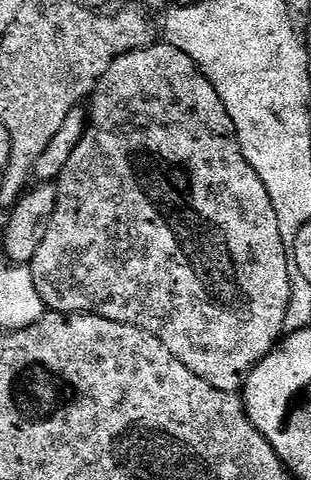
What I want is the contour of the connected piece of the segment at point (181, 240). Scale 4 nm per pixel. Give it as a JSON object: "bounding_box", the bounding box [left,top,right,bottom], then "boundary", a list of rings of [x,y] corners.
{"bounding_box":[28,42,290,393],"boundary":[[[155,42],[147,48],[138,48],[116,58],[89,97],[84,136],[80,138],[76,150],[72,150],[72,158],[68,158],[68,166],[64,166],[56,183],[58,197],[52,226],[48,226],[48,234],[44,234],[40,250],[36,250],[36,258],[32,258],[28,266],[47,309],[52,312],[85,312],[88,316],[136,326],[160,338],[160,342],[164,342],[164,346],[168,346],[168,350],[172,350],[172,354],[176,354],[176,358],[180,358],[180,362],[184,362],[196,378],[204,378],[208,386],[241,393],[251,369],[283,339],[282,328],[289,304],[290,256],[281,241],[278,217],[268,190],[260,180],[260,174],[248,166],[248,158],[244,158],[244,150],[240,150],[236,126],[232,126],[228,110],[224,110],[220,94],[212,90],[212,82],[204,78],[196,62],[192,62],[184,50],[176,50],[176,46],[165,42]]]}

